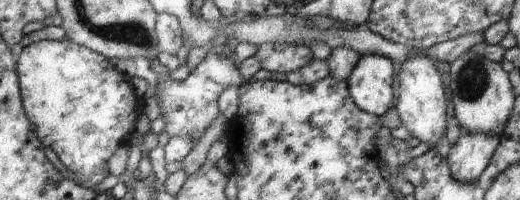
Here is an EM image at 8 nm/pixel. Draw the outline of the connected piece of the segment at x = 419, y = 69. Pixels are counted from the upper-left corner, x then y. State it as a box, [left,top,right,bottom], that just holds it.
[397,50,449,150]

